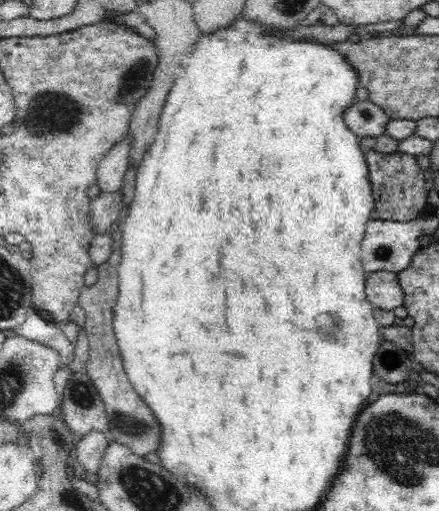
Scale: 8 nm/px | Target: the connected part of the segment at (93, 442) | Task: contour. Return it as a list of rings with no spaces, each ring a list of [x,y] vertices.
[[[96,431],[88,432],[76,440],[77,460],[82,464],[84,473],[96,475],[109,442],[110,437]]]

